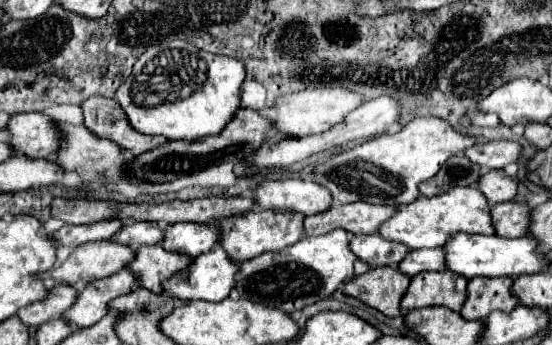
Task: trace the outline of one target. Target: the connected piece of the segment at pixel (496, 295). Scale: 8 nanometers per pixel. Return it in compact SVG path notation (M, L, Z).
M498 277L498 279L470 279L466 301L460 309L464 319L482 321L492 311L512 311L518 303L514 295L510 295L512 277Z

